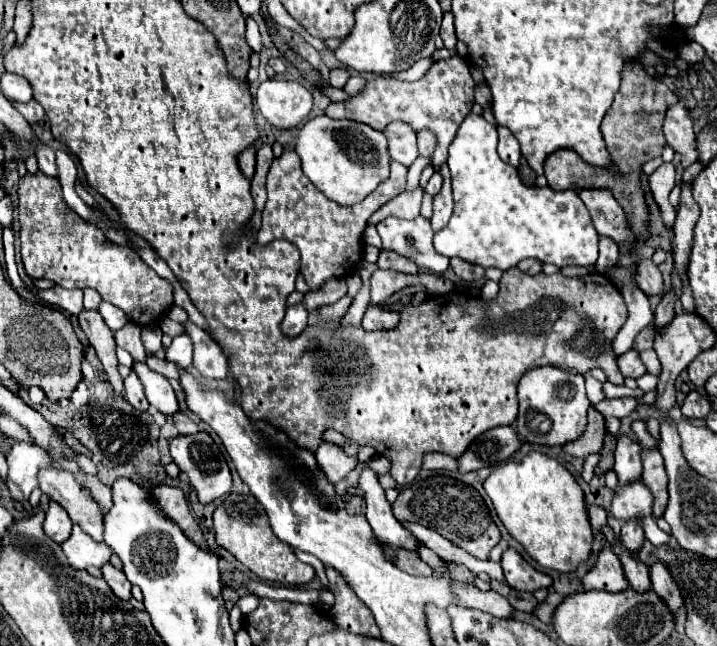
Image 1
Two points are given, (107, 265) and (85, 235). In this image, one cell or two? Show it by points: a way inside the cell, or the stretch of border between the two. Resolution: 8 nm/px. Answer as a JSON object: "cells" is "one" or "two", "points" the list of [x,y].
{"cells":"one","points":[[92,252]]}

